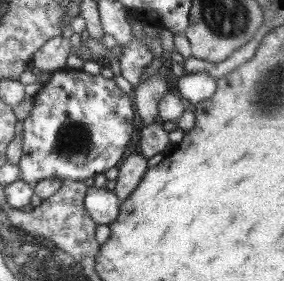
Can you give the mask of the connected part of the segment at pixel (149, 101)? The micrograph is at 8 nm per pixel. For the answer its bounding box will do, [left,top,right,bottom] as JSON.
[134,71,169,125]

